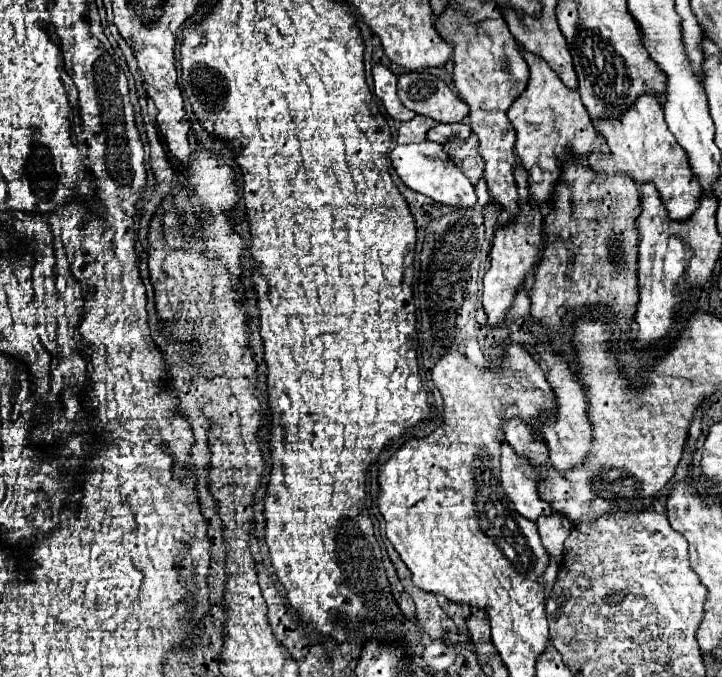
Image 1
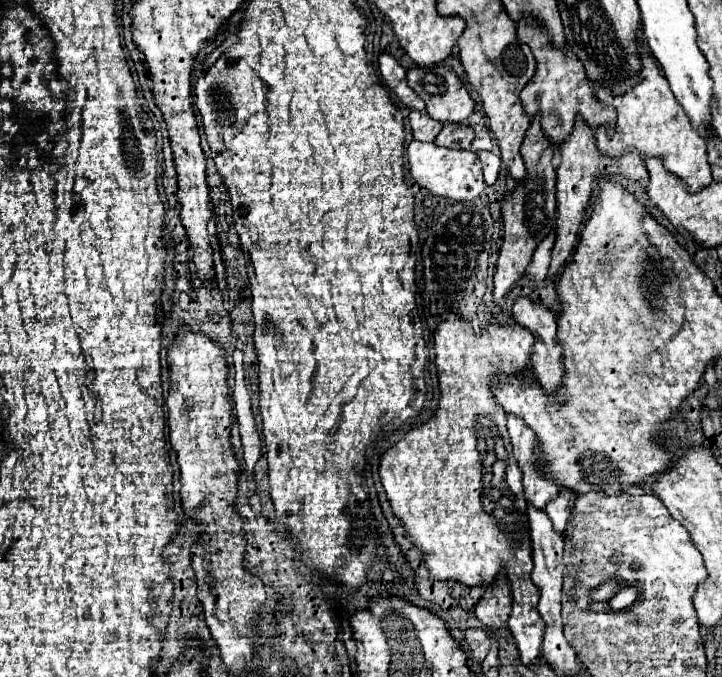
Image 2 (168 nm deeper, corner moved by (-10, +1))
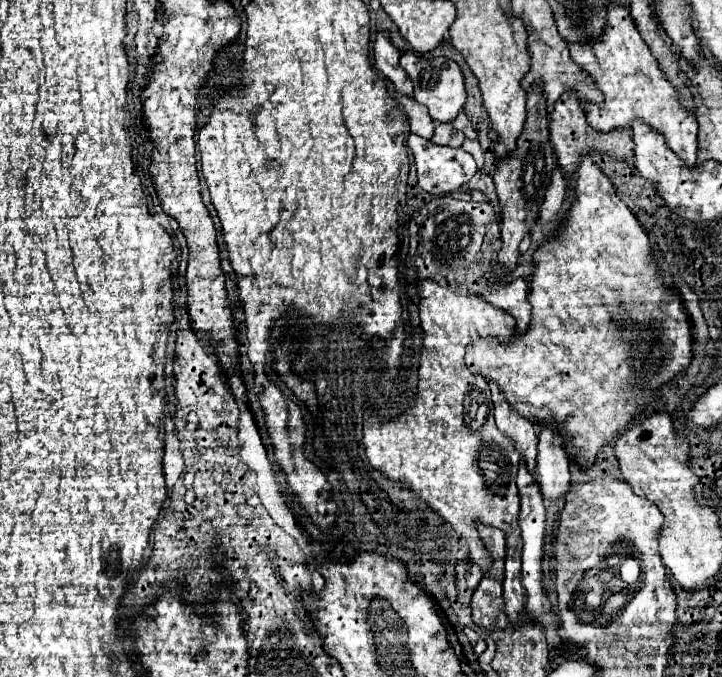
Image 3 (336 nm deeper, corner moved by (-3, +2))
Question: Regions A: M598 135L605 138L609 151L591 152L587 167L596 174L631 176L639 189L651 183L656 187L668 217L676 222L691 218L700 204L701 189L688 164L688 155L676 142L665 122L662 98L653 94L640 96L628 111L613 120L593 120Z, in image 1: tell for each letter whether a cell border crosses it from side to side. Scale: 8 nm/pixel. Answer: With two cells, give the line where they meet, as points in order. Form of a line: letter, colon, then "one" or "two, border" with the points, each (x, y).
A: one

